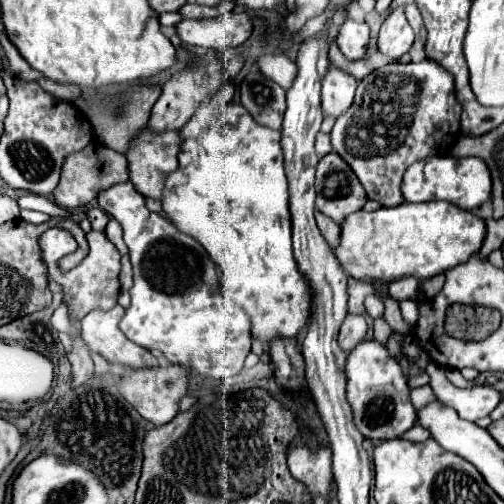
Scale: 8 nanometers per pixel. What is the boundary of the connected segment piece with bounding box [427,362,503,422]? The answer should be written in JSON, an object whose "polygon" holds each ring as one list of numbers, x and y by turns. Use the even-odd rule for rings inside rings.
{"polygon":[[431,362,427,366,427,374,431,376,431,388,435,396,439,396,441,400,445,400,445,404,455,408,463,420,475,422,483,416,489,416,497,408,497,404,503,402,501,392,497,392,491,386,477,386,467,390,453,386,445,378,445,368,441,364]]}

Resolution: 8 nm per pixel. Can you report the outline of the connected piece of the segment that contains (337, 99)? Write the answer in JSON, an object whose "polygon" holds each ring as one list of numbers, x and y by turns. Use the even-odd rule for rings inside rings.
{"polygon":[[331,62,327,76,323,76,323,86,321,86,323,112,335,118,341,116,351,106,355,88,357,88,357,78,335,66,335,62]]}

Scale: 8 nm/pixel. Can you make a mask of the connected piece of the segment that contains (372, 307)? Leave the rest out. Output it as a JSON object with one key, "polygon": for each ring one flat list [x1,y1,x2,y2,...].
{"polygon":[[367,296,365,298,365,308,373,318,383,316,383,300,379,296]]}

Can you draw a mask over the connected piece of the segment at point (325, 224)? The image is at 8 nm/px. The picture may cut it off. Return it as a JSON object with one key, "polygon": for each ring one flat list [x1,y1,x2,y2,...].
{"polygon":[[319,210,315,212,317,218,317,228,321,230,323,238,329,242,331,248,335,248,339,244,339,224,335,224,329,216,323,216]]}

